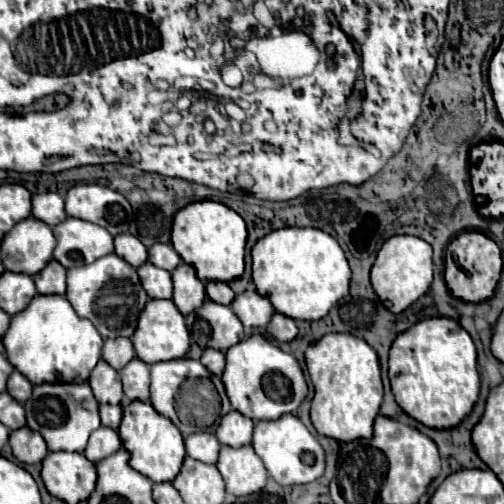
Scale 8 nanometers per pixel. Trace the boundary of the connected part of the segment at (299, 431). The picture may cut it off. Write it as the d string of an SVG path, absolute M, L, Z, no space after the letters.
M282 415L276 421L256 421L252 447L268 473L280 485L304 485L324 473L324 451L314 435L294 415Z

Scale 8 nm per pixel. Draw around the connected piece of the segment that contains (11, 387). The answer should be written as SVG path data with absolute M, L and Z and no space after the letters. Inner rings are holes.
M12 371L10 379L8 379L8 393L18 401L18 403L24 403L30 395L32 395L32 385L30 381L18 373L18 371Z

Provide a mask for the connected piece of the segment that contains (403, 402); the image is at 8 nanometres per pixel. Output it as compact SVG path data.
M448 317L424 319L400 333L390 349L388 377L402 411L432 429L456 427L470 415L480 393L474 341L458 321Z

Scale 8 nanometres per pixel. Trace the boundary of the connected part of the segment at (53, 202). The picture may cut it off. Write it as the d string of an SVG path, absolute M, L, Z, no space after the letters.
M40 193L32 195L32 217L44 221L46 225L54 227L56 223L66 219L64 199L58 193Z

